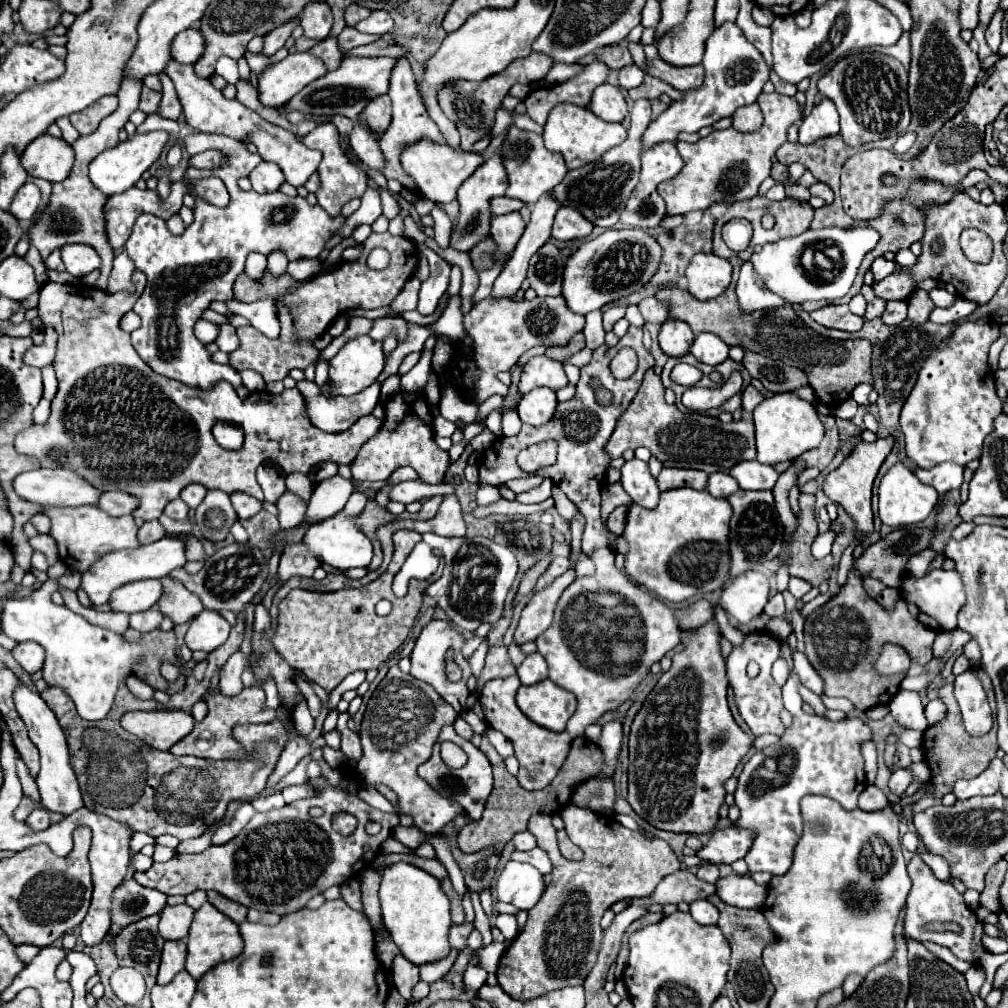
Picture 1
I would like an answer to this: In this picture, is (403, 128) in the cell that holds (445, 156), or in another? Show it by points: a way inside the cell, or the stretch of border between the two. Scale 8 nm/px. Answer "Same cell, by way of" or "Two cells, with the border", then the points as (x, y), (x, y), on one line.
Two cells, with the border (418, 194), (419, 188), (416, 181), (402, 166), (401, 155), (403, 151), (410, 146), (420, 143), (423, 139), (428, 139), (437, 145), (447, 145)

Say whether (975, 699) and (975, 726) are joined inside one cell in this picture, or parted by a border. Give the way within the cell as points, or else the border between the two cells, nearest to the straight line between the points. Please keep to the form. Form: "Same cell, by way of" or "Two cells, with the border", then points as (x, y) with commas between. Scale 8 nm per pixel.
Same cell, by way of (977, 713)

